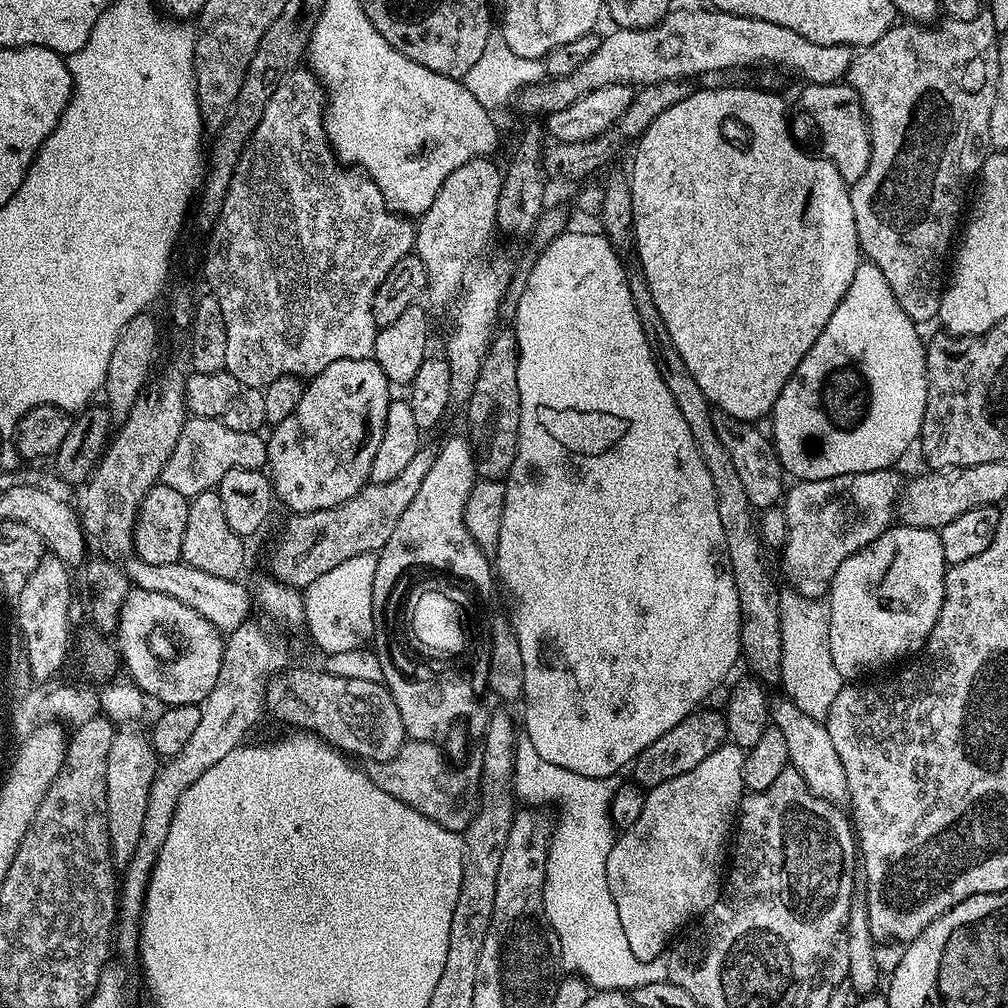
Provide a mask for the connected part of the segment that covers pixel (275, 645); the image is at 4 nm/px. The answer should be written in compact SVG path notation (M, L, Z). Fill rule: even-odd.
M249 618L238 630L227 633L222 654L222 666L214 690L199 705L202 719L197 729L178 754L167 757L159 765L154 782L150 786L150 802L146 802L146 820L142 822L142 838L134 846L134 858L123 865L122 879L118 884L118 907L116 910L116 927L114 929L114 948L119 952L139 953L140 920L144 917L144 895L152 877L162 842L170 834L170 822L182 794L210 766L222 762L230 750L245 743L244 735L255 726L266 712L268 681L278 672L289 667L288 648L280 640L275 640L255 619ZM124 872L124 874L123 874Z

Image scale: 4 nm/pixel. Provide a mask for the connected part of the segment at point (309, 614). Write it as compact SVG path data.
M370 552L347 558L303 589L303 623L308 624L308 632L321 648L321 653L339 654L345 650L358 650L373 639L374 570L378 570L376 557L377 553Z

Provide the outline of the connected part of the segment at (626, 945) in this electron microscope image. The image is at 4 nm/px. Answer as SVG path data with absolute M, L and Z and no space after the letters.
M520 734L516 737L516 753L512 767L512 786L517 797L531 807L559 808L553 827L552 844L548 848L548 865L543 884L544 919L554 933L558 945L558 960L563 971L568 974L583 976L589 985L596 990L631 990L638 986L646 986L646 982L662 982L668 979L668 965L663 959L642 962L634 958L634 950L630 950L630 942L626 942L626 934L622 930L622 922L618 918L618 906L614 906L614 898L610 894L610 886L606 878L606 858L610 858L610 850L614 843L614 825L610 818L610 802L616 793L617 781L609 778L586 778L574 774L570 770L562 770L534 750L534 742Z

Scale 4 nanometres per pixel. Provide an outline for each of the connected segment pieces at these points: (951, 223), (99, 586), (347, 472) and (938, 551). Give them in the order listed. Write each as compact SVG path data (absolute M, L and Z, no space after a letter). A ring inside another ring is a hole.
M982 10L970 22L941 19L935 26L925 26L915 22L896 22L878 38L878 42L865 44L853 55L852 65L848 68L846 82L858 94L864 107L864 115L868 117L868 133L870 134L870 166L866 166L866 174L851 185L852 205L854 206L854 226L858 230L860 251L867 263L878 266L882 270L882 278L890 282L890 290L894 290L894 298L898 298L898 306L906 310L906 314L917 326L924 326L927 320L935 321L940 315L940 299L946 287L946 268L944 259L949 259L950 249L954 244L952 231L956 228L956 219L960 216L960 207L964 204L964 195L968 187L973 187L979 177L980 168L984 165L985 156L990 152L990 110L996 105L996 87L998 86L998 70L1000 69L1000 45L996 23L991 12Z
M176 368L165 370L160 388L149 387L140 397L109 439L100 465L92 471L88 483L79 489L78 515L84 526L86 544L91 551L93 548L100 555L93 560L91 557L82 571L92 591L92 620L96 623L93 625L105 634L115 633L119 629L122 606L130 591L129 573L125 569L123 572L112 560L133 555L132 535L136 530L142 500L163 477L166 462L170 454L174 454L174 446L178 446L178 434L182 434L184 421L190 416L184 402L185 379L185 373L180 373Z
M375 358L330 362L326 370L307 381L294 414L275 424L271 429L272 437L269 435L266 440L266 468L270 473L272 491L275 499L279 503L281 500L289 508L289 513L314 512L338 506L369 483L368 475L374 462L374 453L378 451L378 442L382 442L382 430L386 430L386 410L390 403L388 391L388 379Z
M905 524L886 529L878 538L874 538L872 544L850 554L850 558L838 566L826 603L830 618L830 658L834 658L834 667L845 681L855 681L863 677L860 675L867 668L892 664L903 656L911 657L923 649L942 610L945 571L946 561L939 531Z

